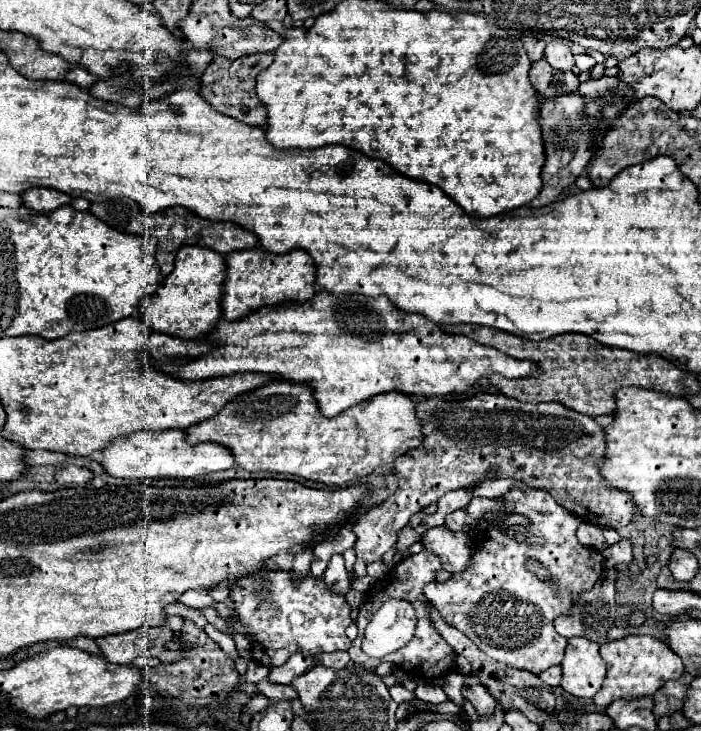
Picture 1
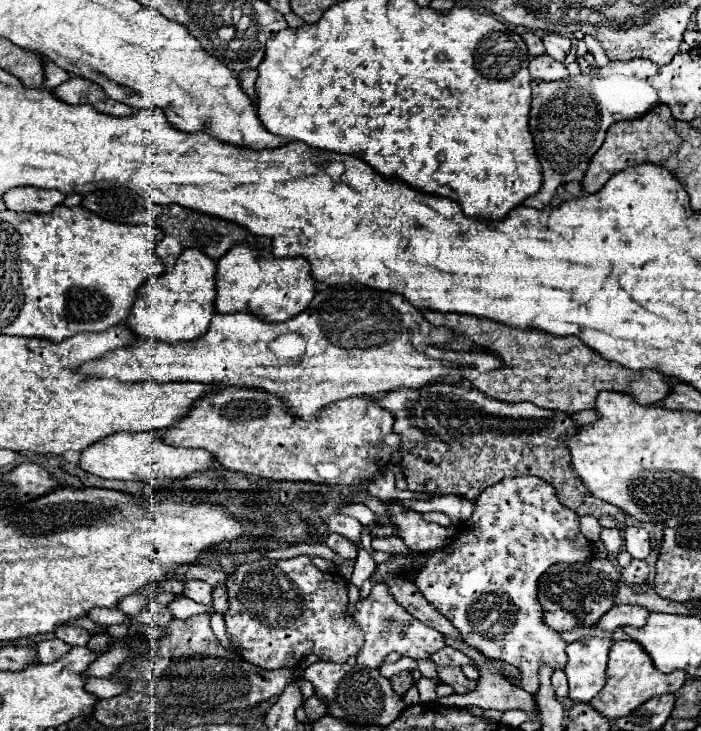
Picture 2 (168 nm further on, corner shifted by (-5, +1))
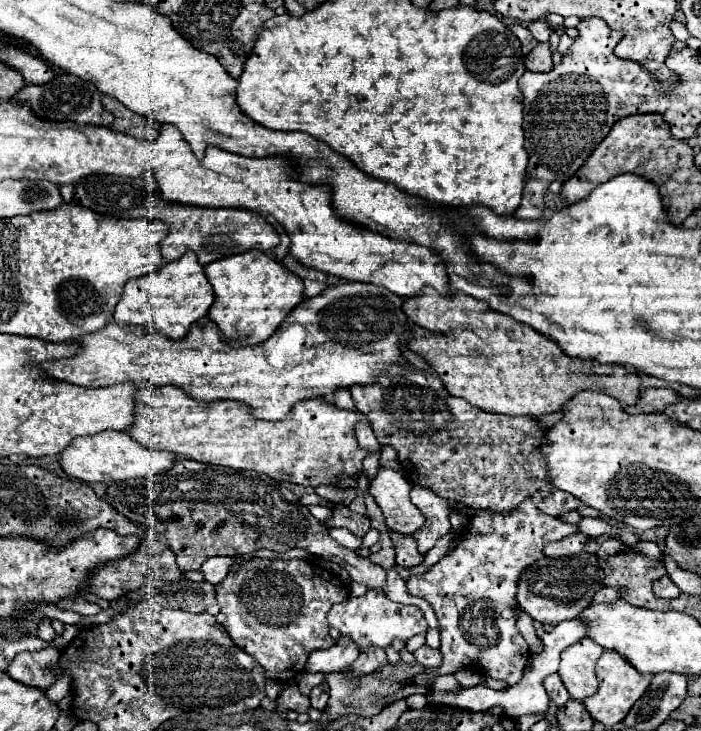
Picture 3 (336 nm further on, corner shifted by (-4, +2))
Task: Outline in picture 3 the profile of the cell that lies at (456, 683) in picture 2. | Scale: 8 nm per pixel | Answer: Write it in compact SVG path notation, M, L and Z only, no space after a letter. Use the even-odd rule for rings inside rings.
M421 646L421 648L415 652L415 658L417 658L417 662L419 662L421 666L425 666L425 668L439 668L441 662L443 662L439 650L435 650L435 648L425 648L425 646Z

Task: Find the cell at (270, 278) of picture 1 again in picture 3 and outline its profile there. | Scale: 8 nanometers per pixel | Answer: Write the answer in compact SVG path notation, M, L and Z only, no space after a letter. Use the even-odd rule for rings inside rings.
M257 250L227 256L205 266L205 274L215 290L215 304L209 308L209 318L223 330L227 342L243 346L243 342L263 342L269 338L283 318L303 302L303 282L297 274L273 256Z

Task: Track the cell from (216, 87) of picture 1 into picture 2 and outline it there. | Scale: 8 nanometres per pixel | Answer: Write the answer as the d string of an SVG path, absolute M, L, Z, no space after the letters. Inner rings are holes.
M248 69L248 71L242 71L240 75L238 75L238 79L240 79L240 87L244 89L244 93L252 99L252 101L256 101L256 95L254 95L254 81L256 81L256 71L254 69Z

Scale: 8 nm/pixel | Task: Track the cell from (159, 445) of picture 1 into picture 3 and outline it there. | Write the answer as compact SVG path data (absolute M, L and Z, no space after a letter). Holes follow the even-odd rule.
M99 432L95 436L81 436L75 438L63 452L61 452L61 466L63 470L77 480L83 482L107 482L107 480L127 480L127 478L143 478L153 474L163 474L171 470L175 464L173 452L159 452L141 446L137 440L129 438L127 432Z

